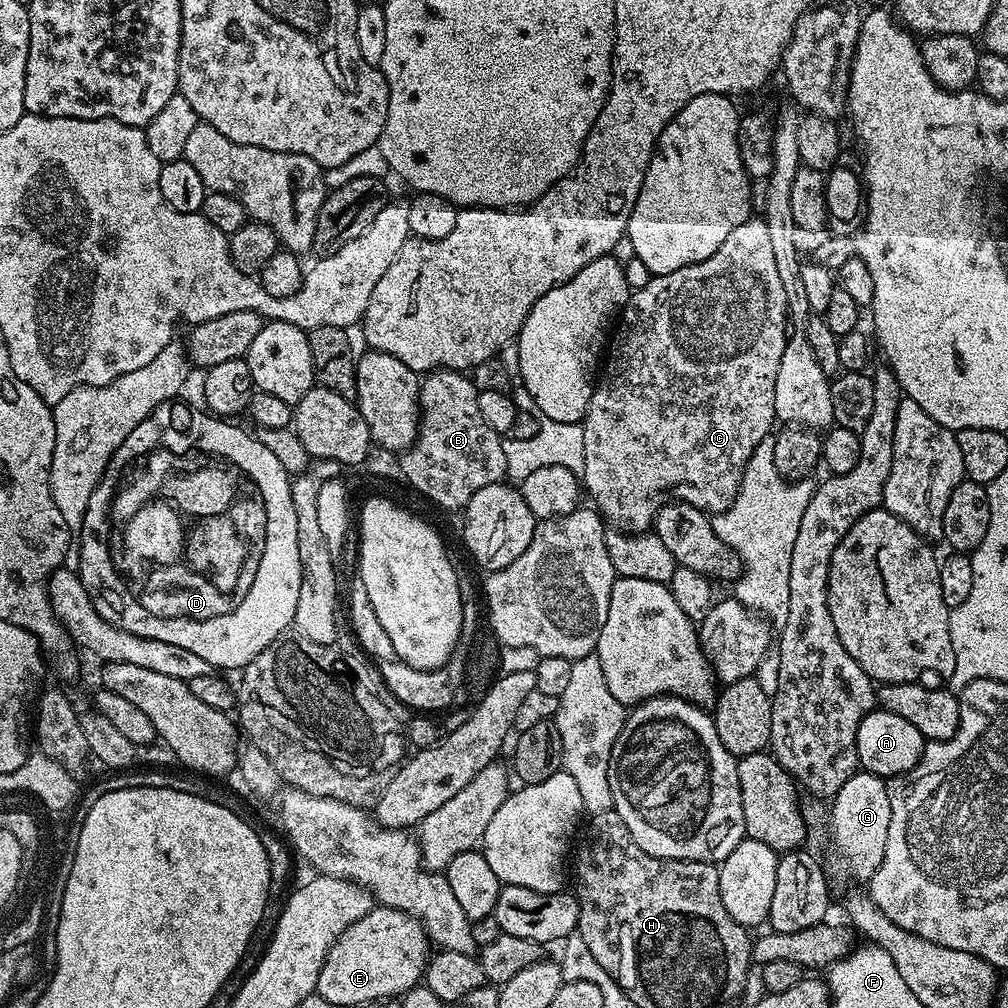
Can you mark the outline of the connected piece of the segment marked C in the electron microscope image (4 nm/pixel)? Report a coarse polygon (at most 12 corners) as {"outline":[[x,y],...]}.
{"outline":[[768,221],[633,291],[584,419],[609,525],[724,512],[790,323]]}

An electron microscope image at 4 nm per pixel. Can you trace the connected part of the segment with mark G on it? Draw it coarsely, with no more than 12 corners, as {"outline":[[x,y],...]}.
{"outline":[[857,770],[831,797],[832,836],[871,880],[890,834],[885,777]]}

